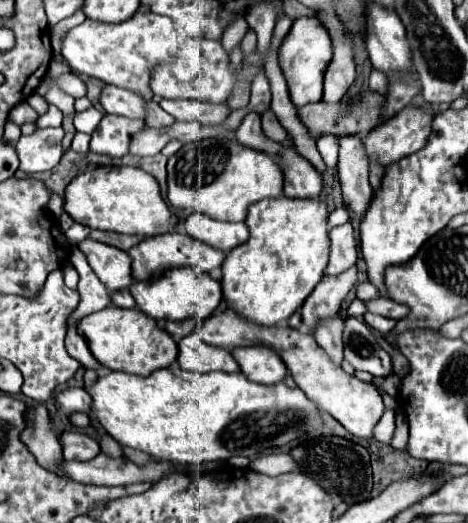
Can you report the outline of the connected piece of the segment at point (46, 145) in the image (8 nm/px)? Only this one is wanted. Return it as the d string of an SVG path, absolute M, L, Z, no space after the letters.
M62 127L36 129L32 135L22 135L16 143L16 151L20 157L20 171L38 173L56 167L62 159L62 147L60 147L62 137L64 137Z

